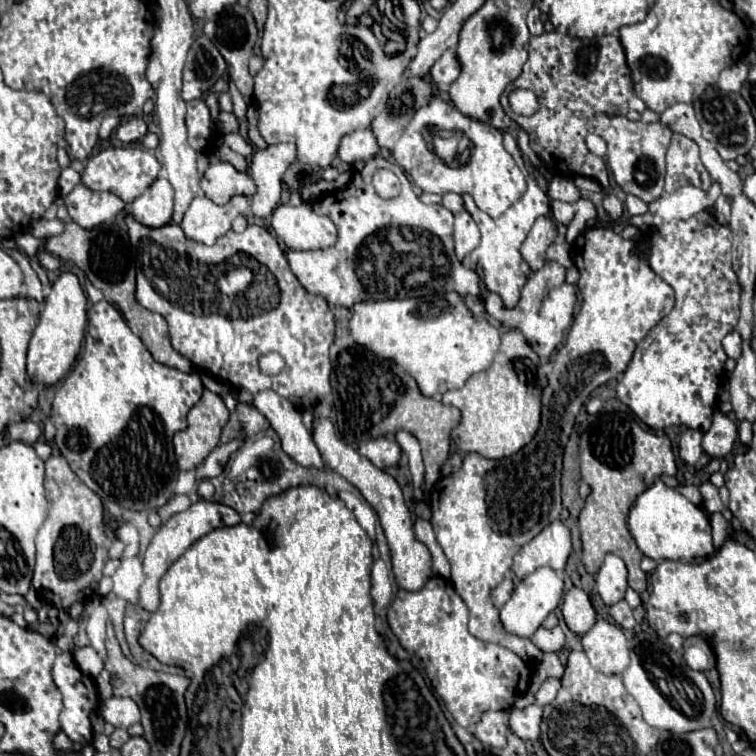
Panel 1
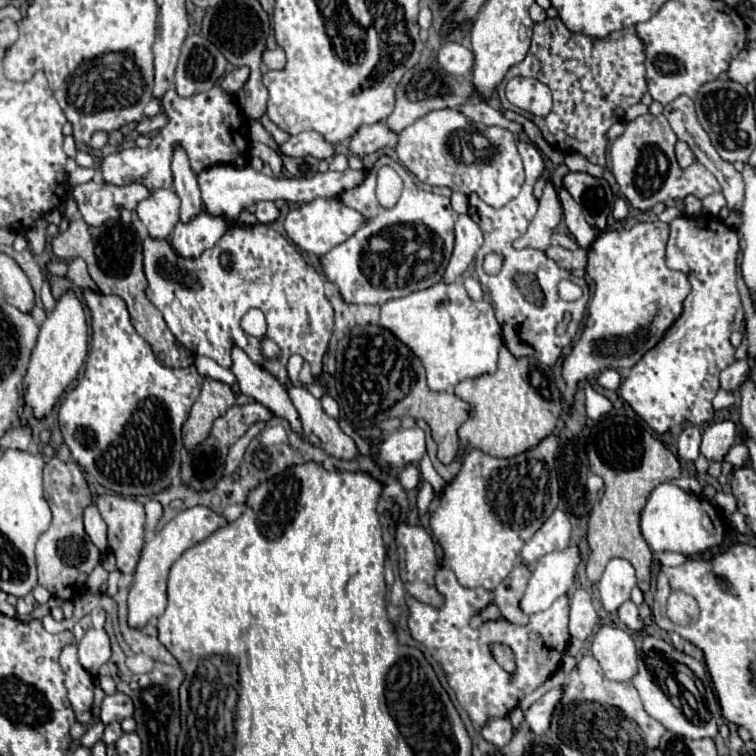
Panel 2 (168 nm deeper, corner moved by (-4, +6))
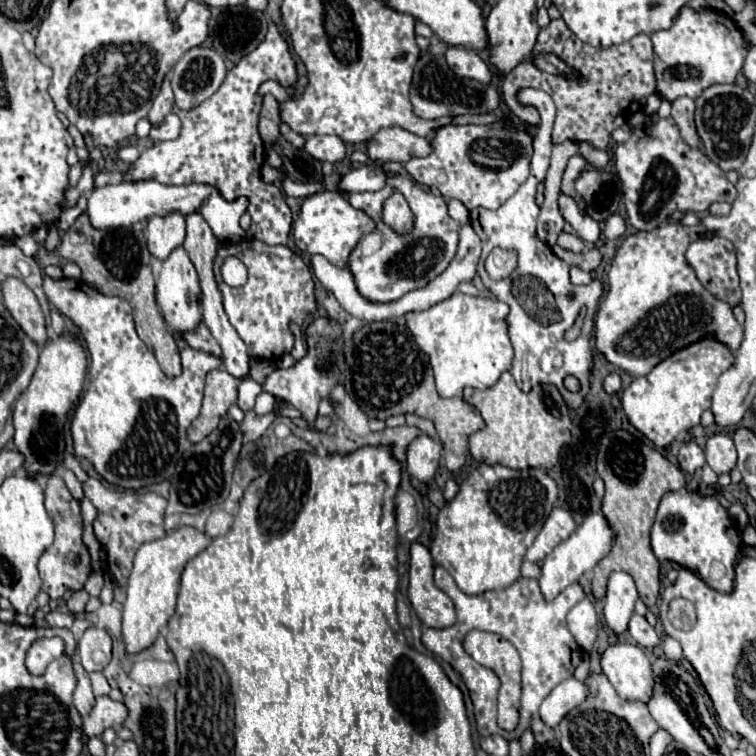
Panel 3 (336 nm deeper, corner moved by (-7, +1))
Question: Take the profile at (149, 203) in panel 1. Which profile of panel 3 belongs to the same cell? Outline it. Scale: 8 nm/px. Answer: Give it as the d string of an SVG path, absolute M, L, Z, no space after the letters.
M172 212L168 216L154 216L148 220L148 250L158 260L166 260L170 252L182 246L186 238L184 216Z

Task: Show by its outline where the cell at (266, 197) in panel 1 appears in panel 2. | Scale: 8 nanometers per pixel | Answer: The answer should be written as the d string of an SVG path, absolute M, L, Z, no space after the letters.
M305 131L295 137L289 137L283 145L279 145L279 153L287 157L315 157L315 159L329 159L333 157L333 145L327 143L319 133Z

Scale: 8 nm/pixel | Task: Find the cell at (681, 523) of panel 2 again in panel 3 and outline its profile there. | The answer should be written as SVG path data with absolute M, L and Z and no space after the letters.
M668 492L658 508L652 526L652 550L660 563L676 562L696 572L710 588L730 592L734 582L734 562L740 550L740 534L728 512L714 496Z

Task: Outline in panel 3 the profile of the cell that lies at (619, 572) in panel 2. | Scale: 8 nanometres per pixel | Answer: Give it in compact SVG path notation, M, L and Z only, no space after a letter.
M614 572L608 580L608 592L604 598L604 620L616 634L628 630L628 620L634 614L634 602L638 592L630 574Z

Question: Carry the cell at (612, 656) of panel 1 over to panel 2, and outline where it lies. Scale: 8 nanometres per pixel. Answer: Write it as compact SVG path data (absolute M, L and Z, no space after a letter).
M603 625L591 643L591 653L611 681L629 681L637 673L637 649L631 635L619 627Z

